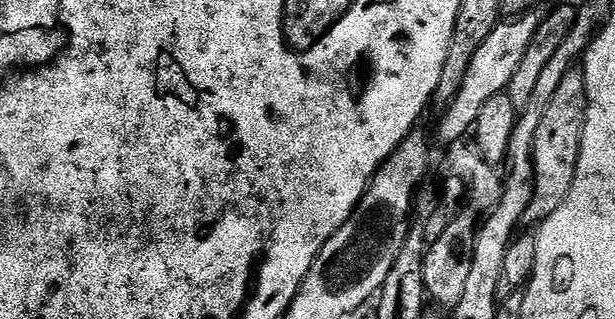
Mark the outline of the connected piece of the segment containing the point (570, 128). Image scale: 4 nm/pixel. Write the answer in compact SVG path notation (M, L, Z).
M570 71L566 78L562 78L558 91L550 97L538 130L534 133L534 194L530 198L530 206L526 206L523 219L525 225L539 225L541 220L550 218L550 214L554 214L562 202L566 202L566 194L570 194L570 186L574 186L587 109L588 95L583 71Z

